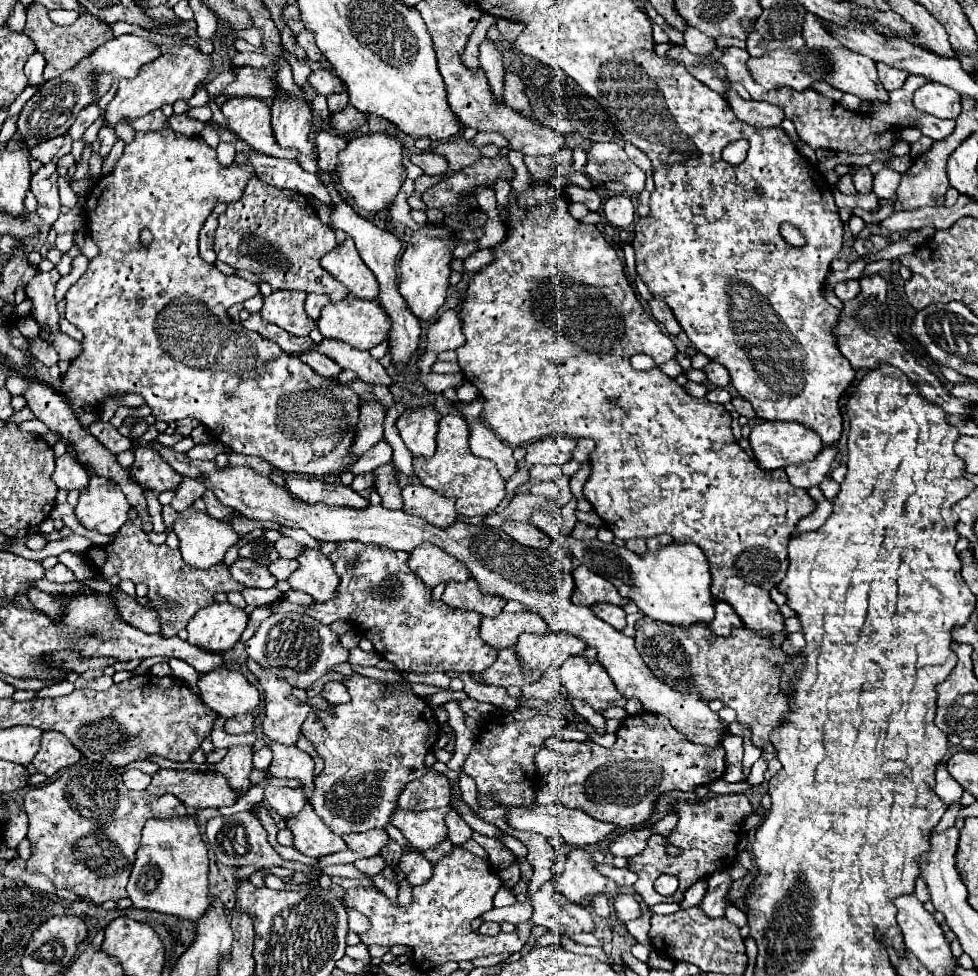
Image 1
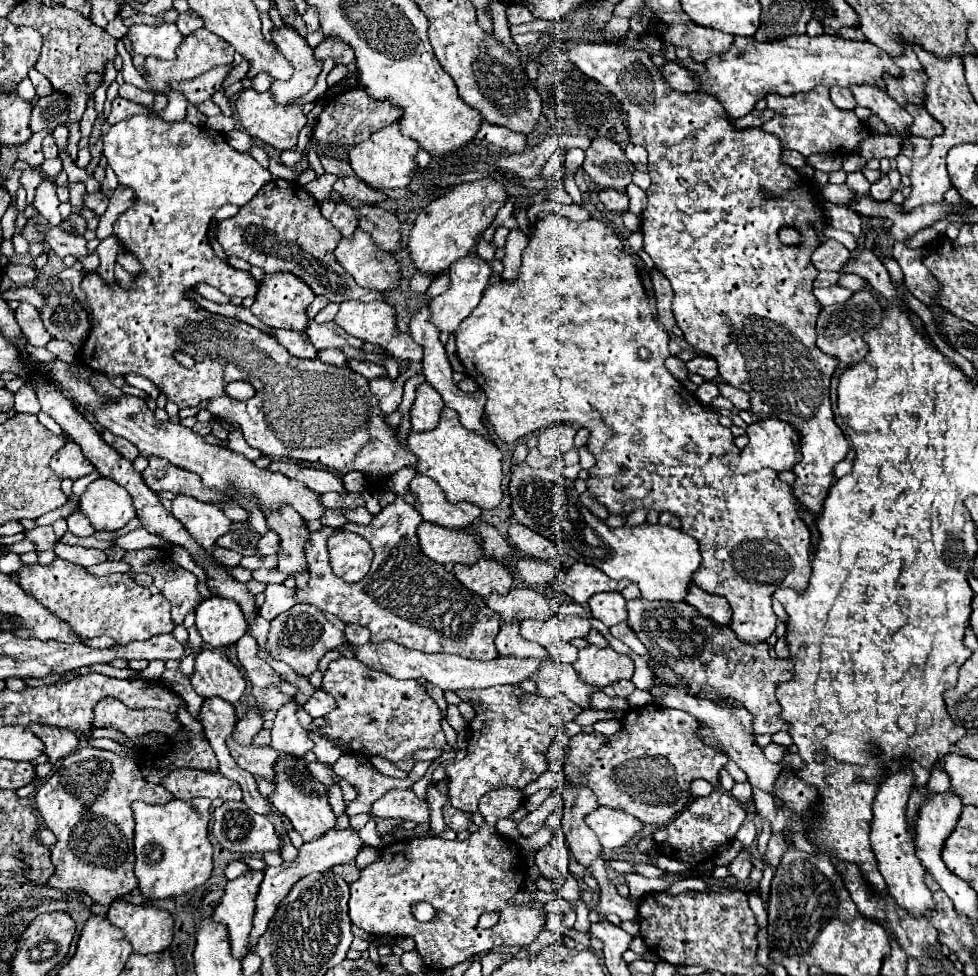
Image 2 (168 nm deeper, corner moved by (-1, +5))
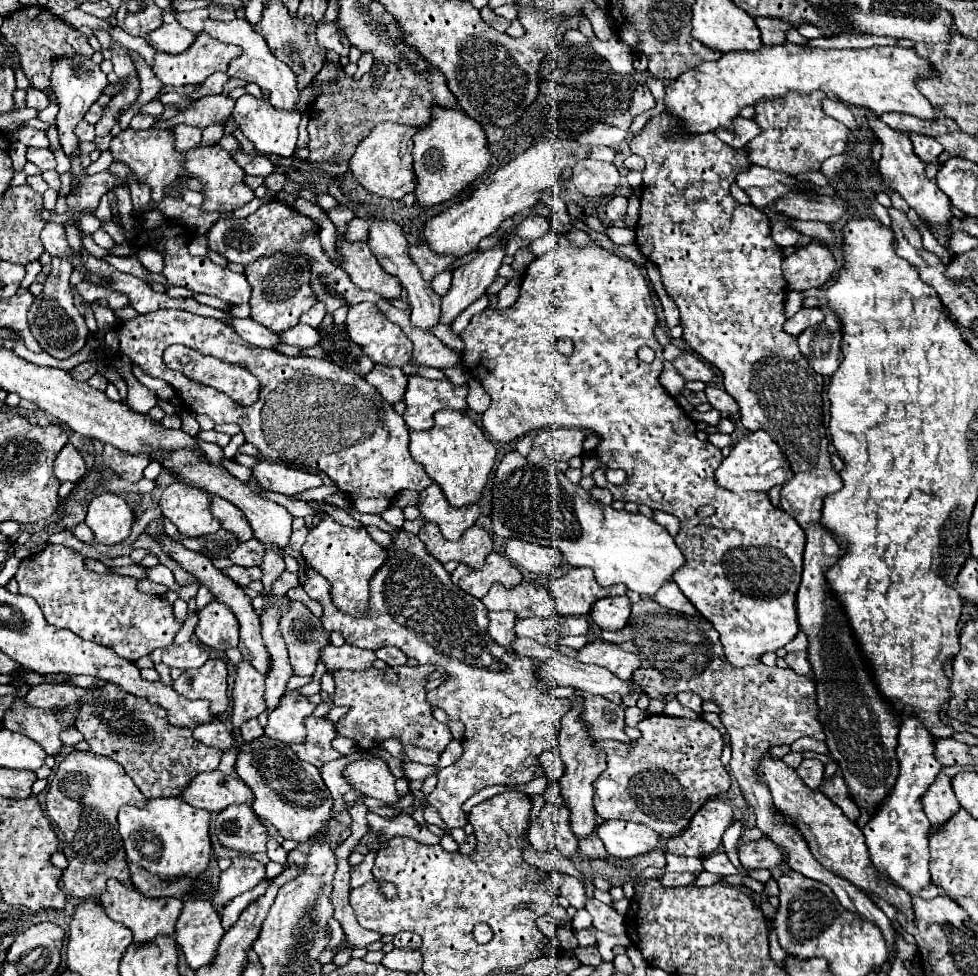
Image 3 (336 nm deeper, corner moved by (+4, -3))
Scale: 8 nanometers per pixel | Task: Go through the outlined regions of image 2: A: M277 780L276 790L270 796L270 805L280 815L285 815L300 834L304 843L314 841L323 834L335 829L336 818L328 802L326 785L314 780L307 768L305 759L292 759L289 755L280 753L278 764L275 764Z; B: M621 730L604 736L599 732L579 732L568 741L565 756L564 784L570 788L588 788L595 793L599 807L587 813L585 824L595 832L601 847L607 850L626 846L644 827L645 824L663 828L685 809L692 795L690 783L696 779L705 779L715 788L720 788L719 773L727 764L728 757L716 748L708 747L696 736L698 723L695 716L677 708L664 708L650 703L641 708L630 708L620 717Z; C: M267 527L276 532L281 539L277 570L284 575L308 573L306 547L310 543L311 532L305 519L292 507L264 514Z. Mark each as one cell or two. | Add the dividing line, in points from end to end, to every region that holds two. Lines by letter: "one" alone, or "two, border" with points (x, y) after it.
A: one
B: two, border (599, 806), (608, 806), (622, 811), (639, 819), (644, 824)
C: one

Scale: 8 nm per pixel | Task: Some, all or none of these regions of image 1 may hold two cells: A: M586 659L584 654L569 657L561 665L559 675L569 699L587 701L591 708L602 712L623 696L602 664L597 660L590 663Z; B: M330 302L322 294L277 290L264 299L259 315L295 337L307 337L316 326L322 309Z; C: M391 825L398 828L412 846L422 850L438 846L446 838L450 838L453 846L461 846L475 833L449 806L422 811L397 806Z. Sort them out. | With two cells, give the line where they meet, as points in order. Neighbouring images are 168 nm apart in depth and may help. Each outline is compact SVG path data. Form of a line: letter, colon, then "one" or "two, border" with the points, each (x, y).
A: one
B: two, border (307, 294), (304, 301), (304, 310), (315, 321)
C: two, border (450, 807), (444, 815), (448, 837)

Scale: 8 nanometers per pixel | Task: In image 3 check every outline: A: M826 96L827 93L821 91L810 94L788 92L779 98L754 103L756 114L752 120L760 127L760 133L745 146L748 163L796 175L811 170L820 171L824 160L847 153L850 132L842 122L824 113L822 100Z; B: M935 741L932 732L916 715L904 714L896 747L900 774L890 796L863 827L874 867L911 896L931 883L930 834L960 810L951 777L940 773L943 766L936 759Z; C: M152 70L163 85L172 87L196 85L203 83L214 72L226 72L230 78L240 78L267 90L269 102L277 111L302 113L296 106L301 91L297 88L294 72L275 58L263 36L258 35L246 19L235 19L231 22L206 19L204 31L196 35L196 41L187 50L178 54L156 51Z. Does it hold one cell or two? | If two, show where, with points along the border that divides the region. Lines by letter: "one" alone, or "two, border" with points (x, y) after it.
A: one
B: two, border (940, 774), (921, 796), (921, 805), (929, 821), (930, 829), (928, 831), (930, 833)
C: two, border (204, 31), (221, 41), (237, 45), (241, 49), (241, 53), (229, 62), (226, 71)

